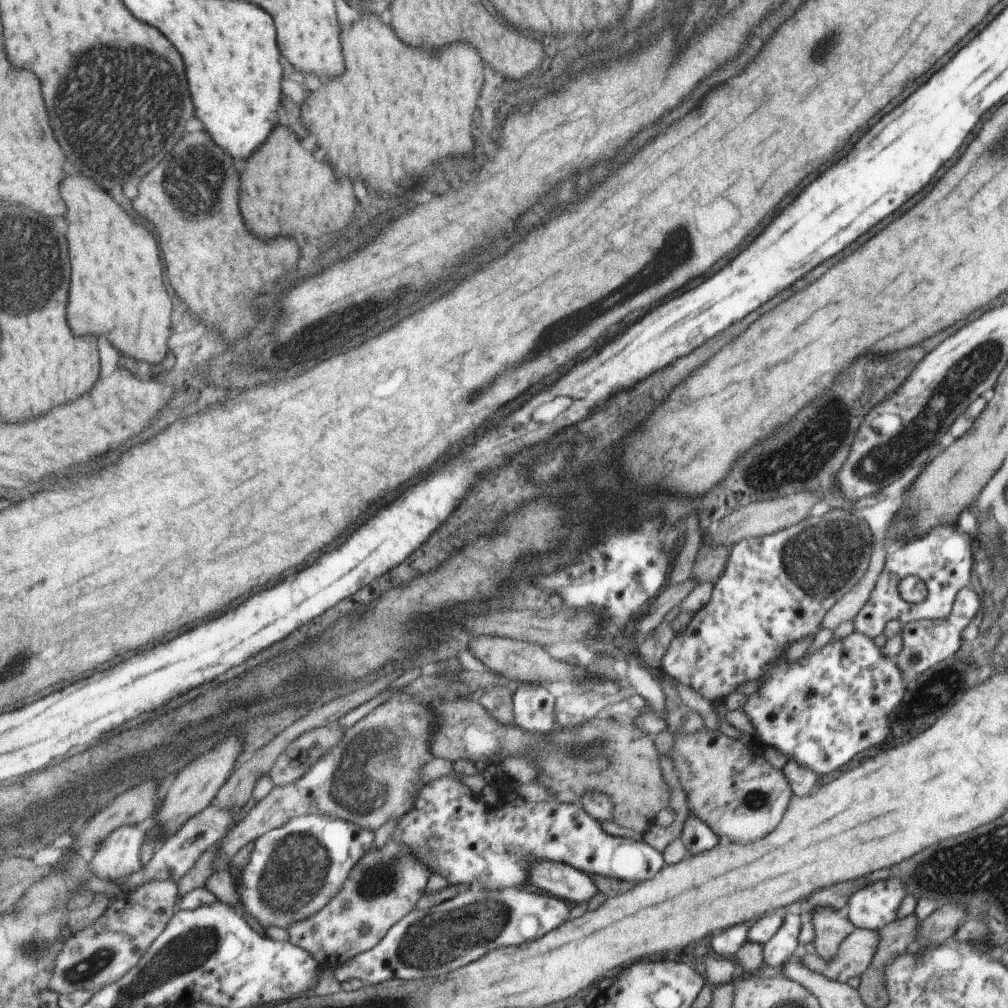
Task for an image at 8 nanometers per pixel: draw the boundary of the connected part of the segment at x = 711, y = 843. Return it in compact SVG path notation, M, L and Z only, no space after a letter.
M692 812L684 822L679 839L684 843L690 855L710 850L719 843L719 836Z

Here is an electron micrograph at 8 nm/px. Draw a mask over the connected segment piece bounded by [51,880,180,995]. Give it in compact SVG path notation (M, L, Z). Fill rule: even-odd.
M152 881L127 895L114 898L94 926L68 940L56 962L51 989L61 995L74 994L79 990L93 990L97 994L106 986L122 981L142 962L171 924L178 911L178 892L176 881Z

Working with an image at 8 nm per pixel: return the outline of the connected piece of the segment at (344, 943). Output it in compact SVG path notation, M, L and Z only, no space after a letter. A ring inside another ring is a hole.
M389 840L380 850L372 849L352 871L344 890L332 899L332 902L306 922L300 922L290 928L292 942L304 946L323 964L339 967L346 964L360 953L366 952L379 944L392 926L402 921L408 913L416 909L416 901L423 895L431 872L421 861L414 858L413 851L403 843Z

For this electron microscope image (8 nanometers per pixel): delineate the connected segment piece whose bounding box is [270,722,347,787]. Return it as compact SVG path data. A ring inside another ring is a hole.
M338 722L301 736L282 754L273 768L270 776L275 786L286 787L300 780L324 754L342 742L346 730Z

